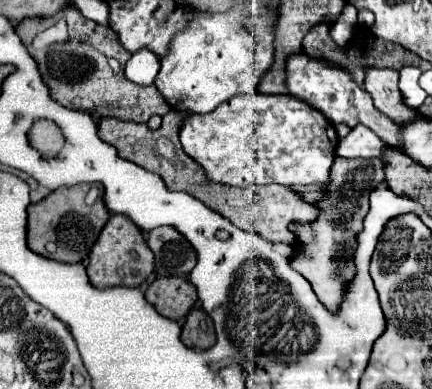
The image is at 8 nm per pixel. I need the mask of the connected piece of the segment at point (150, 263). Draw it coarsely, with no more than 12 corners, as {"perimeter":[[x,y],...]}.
{"perimeter":[[114,213],[96,239],[94,287],[138,287],[154,253],[130,217]]}

